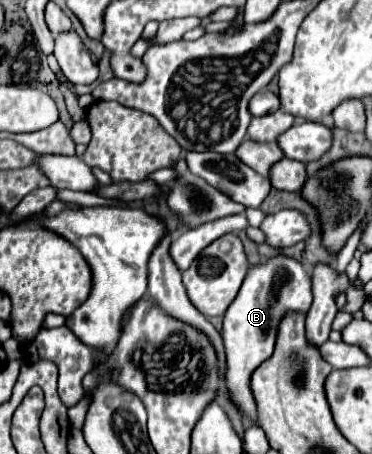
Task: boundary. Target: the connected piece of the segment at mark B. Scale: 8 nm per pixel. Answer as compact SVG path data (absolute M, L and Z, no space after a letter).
M276 256L258 268L250 268L248 276L224 314L224 348L226 348L226 390L230 400L236 400L236 408L242 416L248 416L254 424L258 424L258 410L254 404L254 396L250 392L250 376L258 364L268 360L274 350L276 330L286 312L308 312L312 304L310 292L310 274L292 258Z

